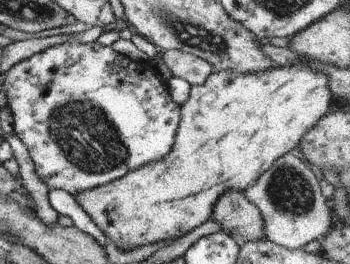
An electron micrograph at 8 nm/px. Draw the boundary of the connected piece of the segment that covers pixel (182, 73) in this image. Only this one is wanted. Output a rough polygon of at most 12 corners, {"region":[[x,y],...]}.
{"region":[[180,49],[160,56],[173,76],[202,86],[209,62]]}

